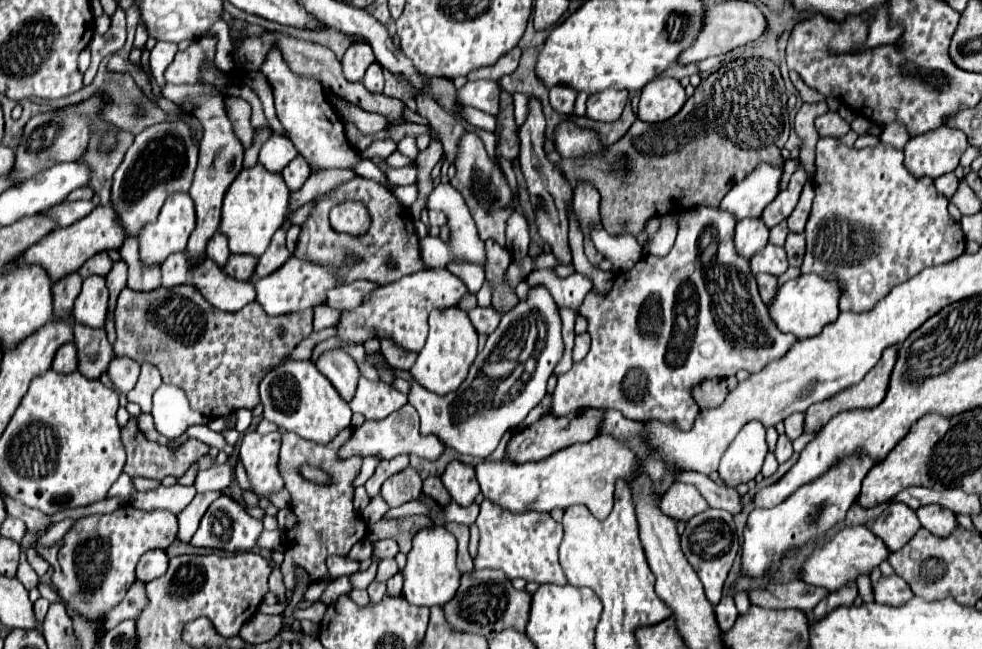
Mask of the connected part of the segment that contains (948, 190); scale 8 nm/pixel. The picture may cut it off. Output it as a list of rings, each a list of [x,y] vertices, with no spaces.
[[[944,173],[944,175],[940,175],[940,177],[934,179],[934,187],[936,187],[942,195],[952,197],[952,193],[954,193],[956,187],[958,187],[958,177],[956,177],[954,173]]]

